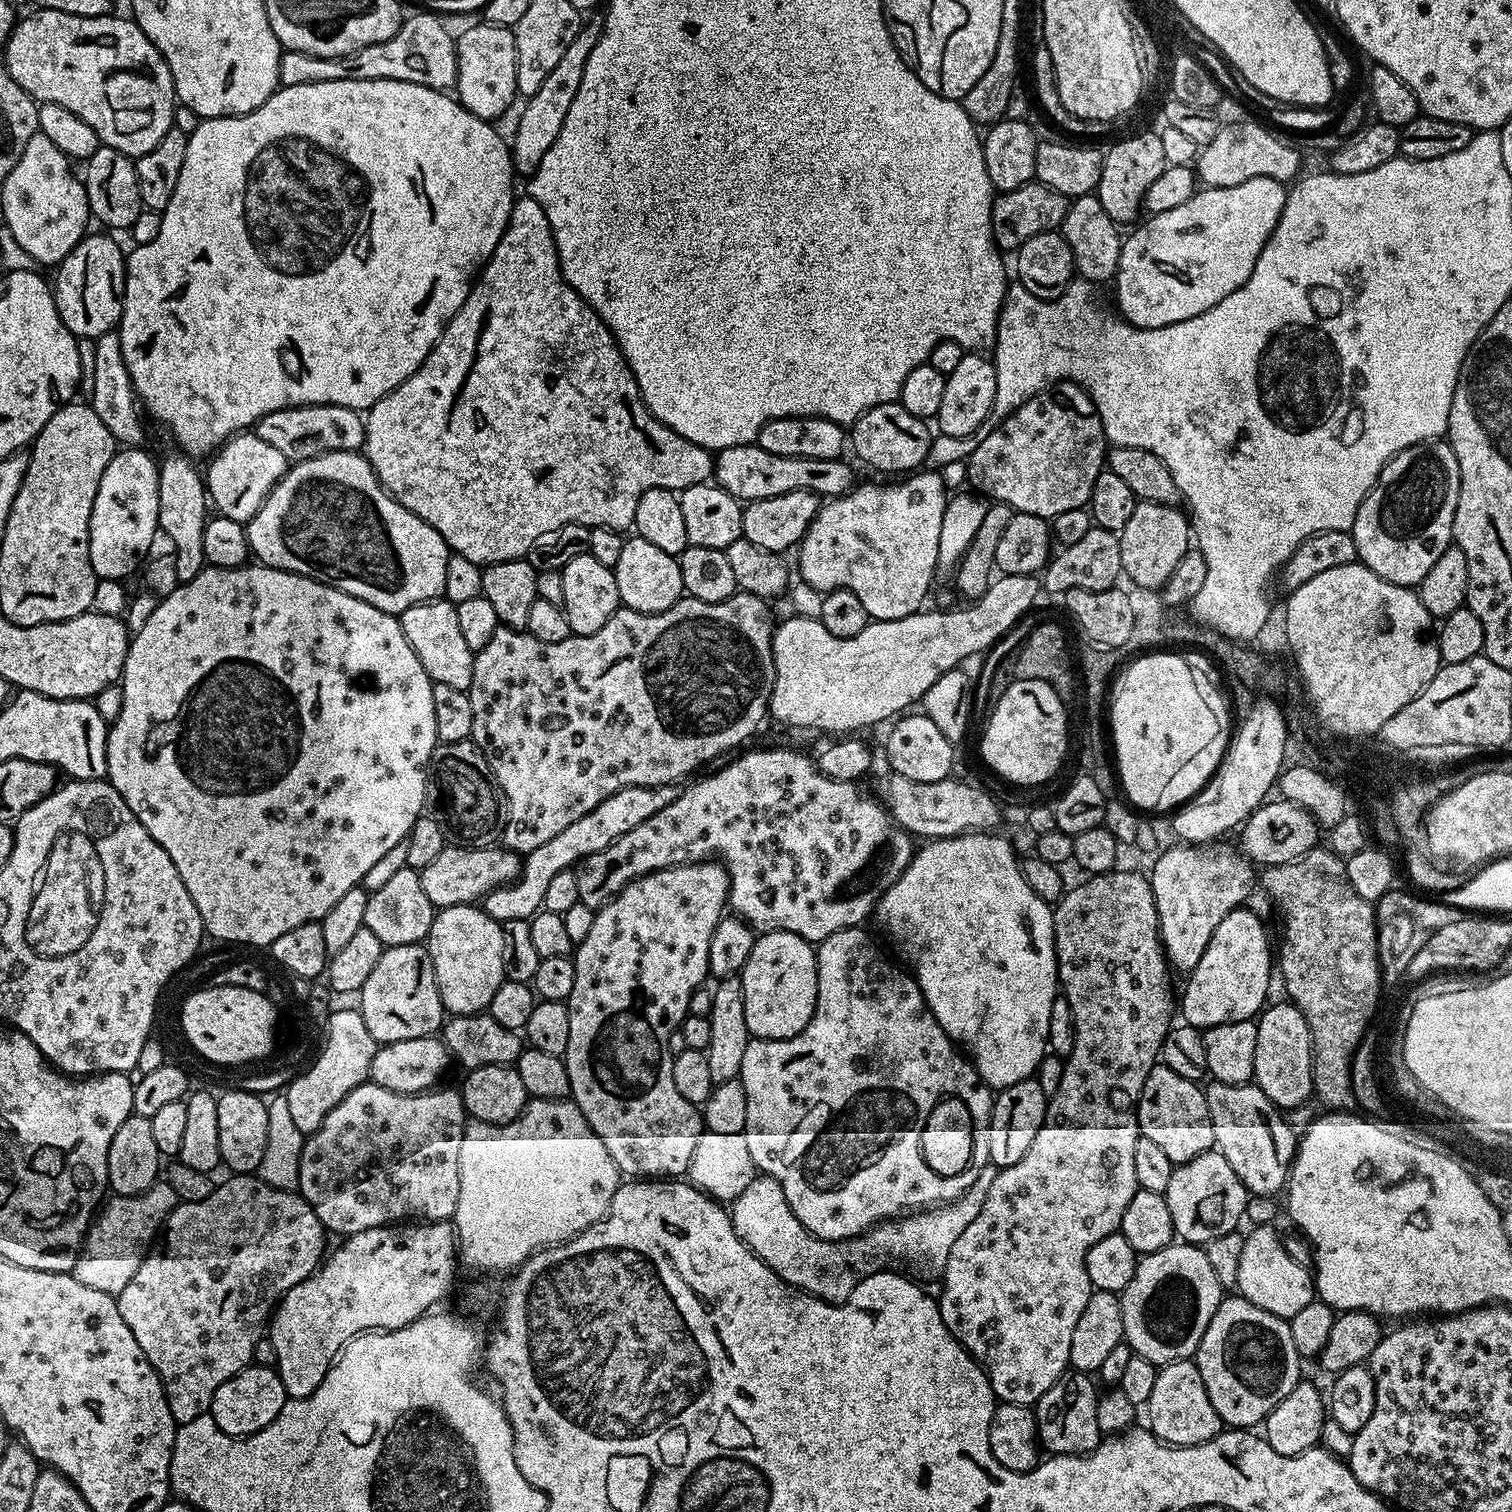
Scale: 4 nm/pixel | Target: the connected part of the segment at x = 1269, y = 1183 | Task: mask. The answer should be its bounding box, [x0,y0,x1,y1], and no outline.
[1204,1082,1298,1198]

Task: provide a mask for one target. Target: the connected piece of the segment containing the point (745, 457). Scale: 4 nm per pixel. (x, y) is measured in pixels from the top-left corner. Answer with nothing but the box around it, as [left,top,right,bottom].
[714,442,853,502]

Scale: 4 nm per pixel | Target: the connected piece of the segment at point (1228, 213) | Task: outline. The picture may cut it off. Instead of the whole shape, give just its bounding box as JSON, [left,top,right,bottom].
[1114,178,1287,328]

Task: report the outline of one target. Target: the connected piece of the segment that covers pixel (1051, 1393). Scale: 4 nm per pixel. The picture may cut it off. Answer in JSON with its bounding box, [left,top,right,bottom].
[1034,1370,1102,1456]

